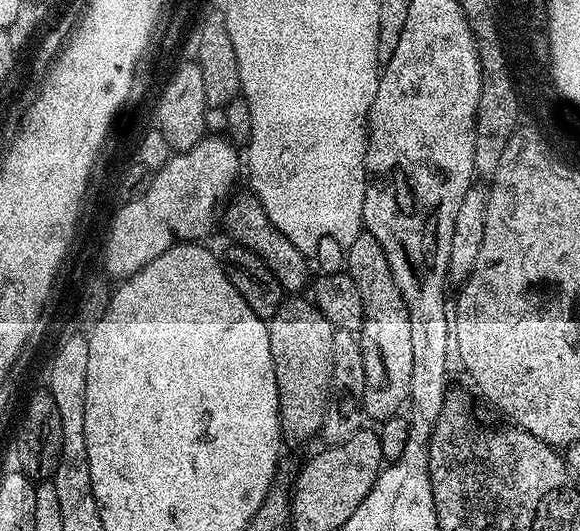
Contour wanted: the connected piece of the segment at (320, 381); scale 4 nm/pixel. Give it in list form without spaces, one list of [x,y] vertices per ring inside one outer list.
[[[291,297],[268,320],[268,341],[279,397],[282,440],[301,445],[320,432],[333,391],[333,339],[336,328],[312,300]]]

